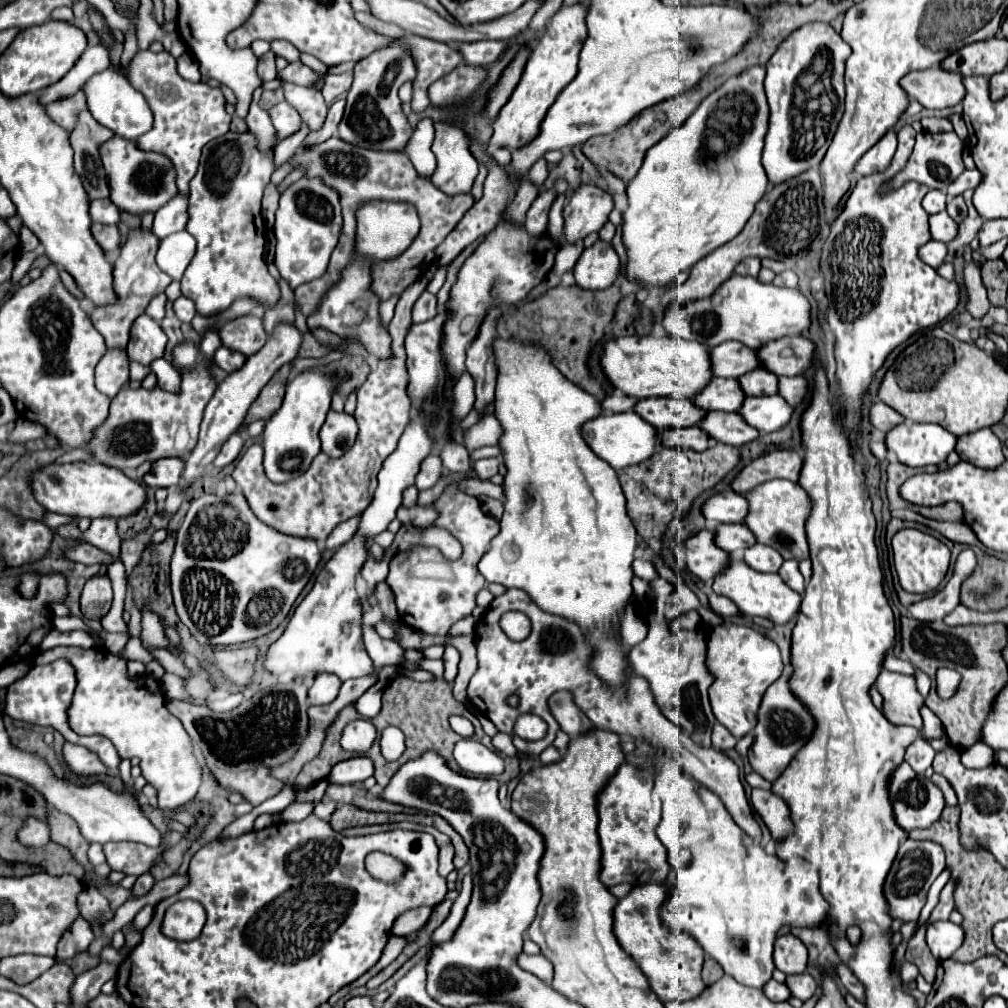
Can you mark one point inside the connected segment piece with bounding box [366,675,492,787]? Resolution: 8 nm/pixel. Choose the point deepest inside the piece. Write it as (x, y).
(421, 710)

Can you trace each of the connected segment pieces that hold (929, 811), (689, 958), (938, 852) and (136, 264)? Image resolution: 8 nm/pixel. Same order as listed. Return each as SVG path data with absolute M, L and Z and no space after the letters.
M902 763L892 773L890 795L894 797L894 815L906 831L924 829L936 823L946 807L942 791L926 777Z
M646 883L634 887L624 899L618 901L614 909L614 933L620 945L630 953L644 975L648 977L654 993L664 1001L690 1001L706 989L700 971L704 961L704 949L692 935L682 935L670 931L660 919L660 907L666 899L668 886L660 883Z
M914 839L904 841L900 845L894 867L890 869L890 877L886 879L886 899L890 901L890 915L904 919L904 922L916 921L920 917L920 905L924 905L930 885L944 867L944 849L938 843Z
M142 229L130 231L128 241L122 245L122 251L114 263L114 295L116 301L108 305L94 307L90 319L94 327L104 335L108 349L126 349L128 335L134 319L144 313L150 299L158 293L162 293L170 285L170 277L160 271L154 257L158 251L158 239L152 233L144 233Z

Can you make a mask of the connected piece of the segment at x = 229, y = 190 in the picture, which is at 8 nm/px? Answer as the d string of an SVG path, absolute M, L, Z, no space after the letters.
M232 133L210 141L202 149L202 159L198 173L190 181L190 197L188 197L188 223L186 231L196 239L196 255L190 261L184 277L182 277L182 295L190 297L196 303L196 311L202 317L216 317L224 313L236 299L250 297L258 301L264 309L274 307L280 301L278 281L268 273L264 261L264 245L266 245L266 225L262 219L262 191L274 173L272 157L264 155L256 149L256 141L252 133Z

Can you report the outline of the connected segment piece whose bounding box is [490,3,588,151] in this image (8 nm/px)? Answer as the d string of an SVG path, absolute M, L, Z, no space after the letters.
M580 3L580 5L572 5L572 7L562 7L556 11L556 15L550 19L546 33L542 39L538 39L522 81L518 83L518 87L514 89L510 101L500 109L498 119L494 121L494 135L490 139L490 149L522 149L526 147L530 141L534 141L540 133L540 125L548 113L548 109L552 107L552 103L556 101L558 93L576 77L576 69L578 69L578 53L582 49L582 43L588 35L586 31L586 23L584 23L584 15L586 15L586 5L588 3Z

